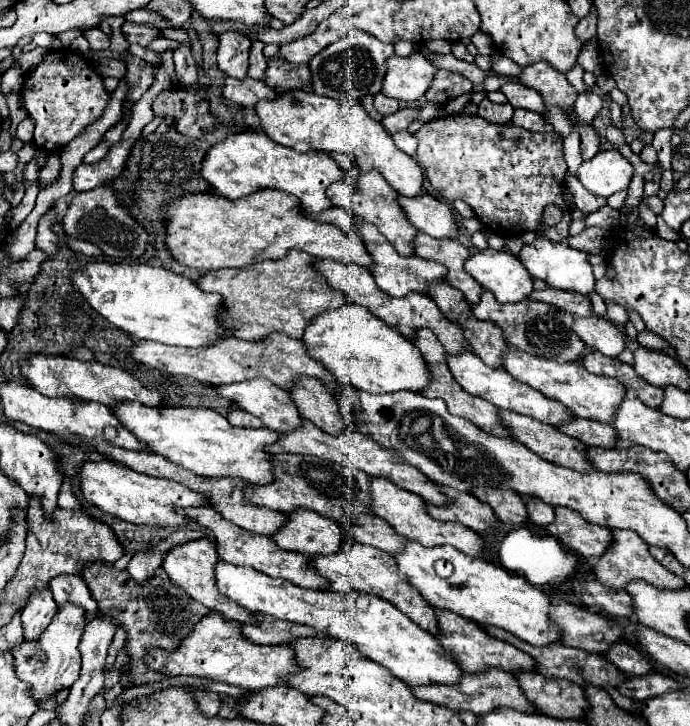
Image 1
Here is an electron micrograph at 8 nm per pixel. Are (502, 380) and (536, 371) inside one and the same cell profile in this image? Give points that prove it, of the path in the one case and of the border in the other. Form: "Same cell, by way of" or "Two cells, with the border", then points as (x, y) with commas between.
Two cells, with the border (502, 367), (519, 382), (532, 386), (547, 398), (558, 400), (572, 412), (572, 415)

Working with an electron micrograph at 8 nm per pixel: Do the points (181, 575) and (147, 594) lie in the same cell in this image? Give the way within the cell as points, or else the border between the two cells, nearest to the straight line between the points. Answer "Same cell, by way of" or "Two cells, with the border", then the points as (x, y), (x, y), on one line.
Two cells, with the border (161, 567), (179, 588), (182, 588), (193, 600), (200, 602), (210, 611)

